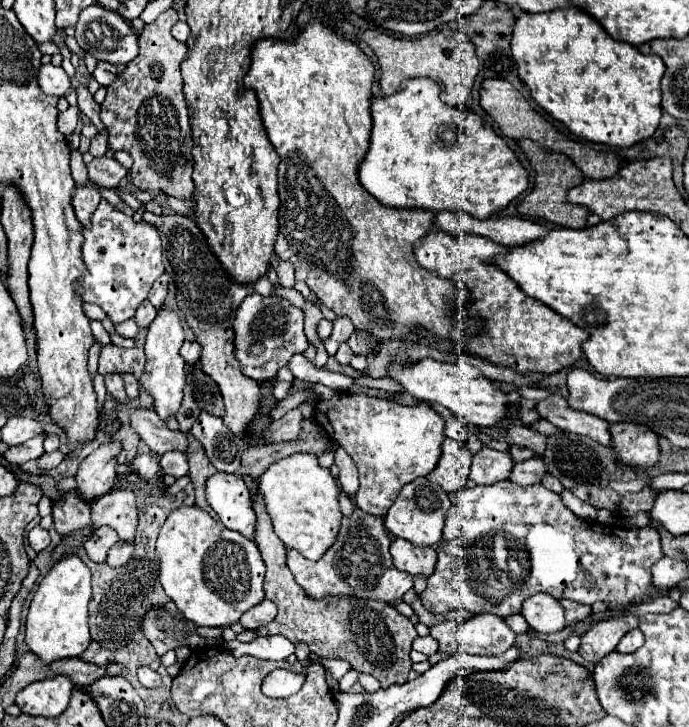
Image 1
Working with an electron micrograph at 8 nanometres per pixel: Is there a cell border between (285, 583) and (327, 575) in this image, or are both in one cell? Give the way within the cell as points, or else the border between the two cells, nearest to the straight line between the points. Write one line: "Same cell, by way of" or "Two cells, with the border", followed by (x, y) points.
Two cells, with the border (288, 549), (287, 564), (289, 570), (293, 573), (297, 584), (300, 584), (301, 588), (304, 588), (305, 592), (314, 599), (333, 595), (376, 600)

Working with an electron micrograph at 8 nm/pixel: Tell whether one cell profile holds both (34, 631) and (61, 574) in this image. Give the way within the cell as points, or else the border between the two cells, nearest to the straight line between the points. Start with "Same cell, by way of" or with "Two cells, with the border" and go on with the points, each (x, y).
Same cell, by way of (49, 605)

